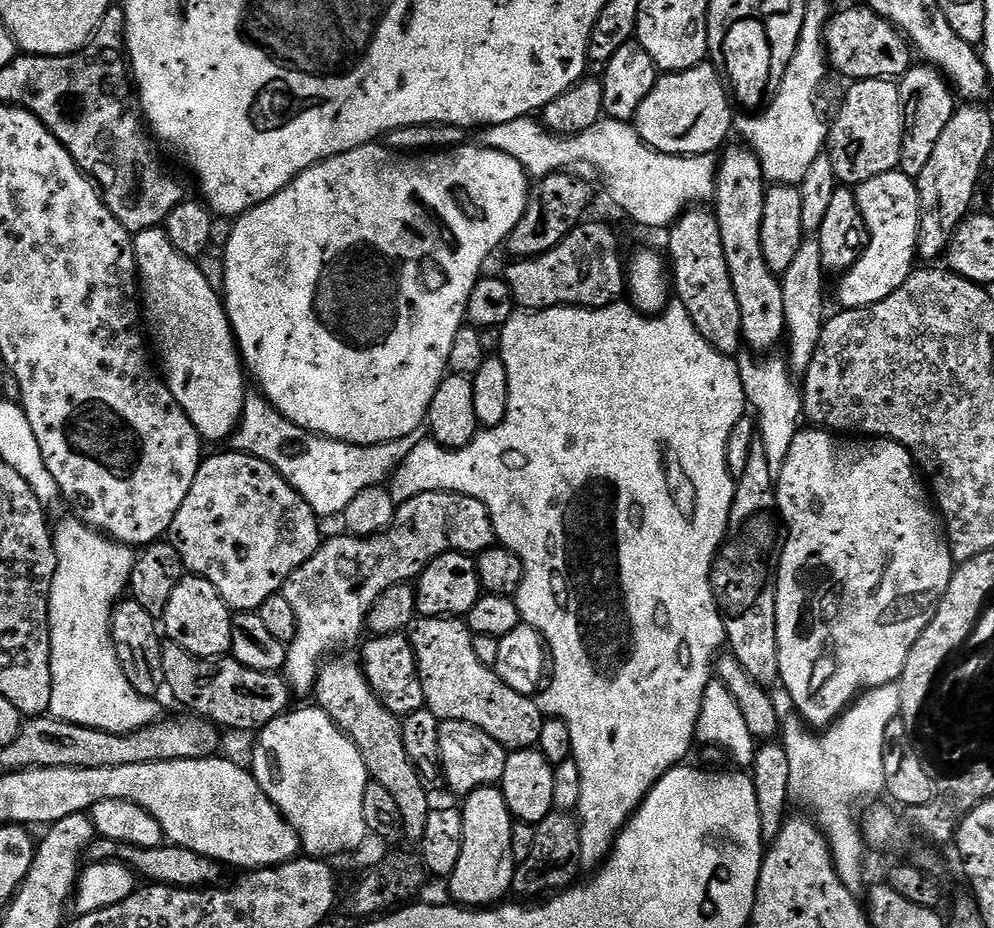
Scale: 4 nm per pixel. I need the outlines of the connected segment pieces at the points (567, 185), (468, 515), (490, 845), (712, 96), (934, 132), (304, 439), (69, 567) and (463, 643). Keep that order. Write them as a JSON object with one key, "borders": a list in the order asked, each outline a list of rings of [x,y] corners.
{"borders":[[[[561,170],[541,177],[529,189],[527,208],[505,240],[505,249],[508,248],[513,259],[528,259],[549,252],[579,225],[591,200],[591,186],[584,179],[574,175],[574,172]]],[[[420,492],[414,498],[410,498],[404,504],[399,505],[396,510],[396,516],[392,520],[389,528],[385,528],[383,532],[375,532],[372,536],[355,536],[353,534],[343,534],[344,536],[332,536],[321,543],[320,549],[308,559],[305,564],[298,566],[298,570],[294,570],[294,574],[290,574],[290,578],[285,582],[282,589],[282,595],[290,602],[290,606],[294,606],[294,614],[298,618],[298,634],[292,639],[292,643],[287,645],[288,657],[284,663],[282,674],[288,681],[290,692],[293,697],[308,696],[311,697],[316,691],[316,679],[320,673],[322,665],[326,658],[331,657],[339,644],[352,644],[356,639],[361,639],[360,631],[365,631],[368,622],[368,612],[374,606],[374,602],[383,592],[390,587],[391,584],[403,584],[412,582],[419,577],[424,570],[424,565],[429,564],[435,556],[441,556],[444,552],[463,552],[465,554],[479,554],[484,552],[497,543],[496,531],[492,525],[490,514],[486,510],[486,506],[478,498],[470,498],[463,496],[457,492]]],[[[489,786],[474,790],[463,797],[462,811],[464,813],[464,841],[462,855],[458,858],[458,866],[454,866],[448,888],[452,891],[451,899],[460,906],[495,906],[505,899],[504,895],[512,892],[512,879],[516,873],[518,861],[514,858],[510,846],[510,834],[514,817],[506,806],[506,798],[500,793],[499,787]]],[[[705,62],[690,70],[661,75],[646,102],[638,106],[634,127],[651,148],[662,154],[706,156],[725,147],[724,139],[733,131],[732,108],[734,104],[721,73]]],[[[927,62],[912,66],[904,76],[899,77],[898,83],[900,97],[904,103],[904,141],[899,171],[917,178],[930,163],[934,146],[938,138],[942,138],[942,130],[946,130],[946,122],[950,122],[950,118],[956,113],[958,96],[948,77],[939,68],[934,68]]],[[[263,394],[245,395],[244,407],[256,408],[256,448],[254,454],[264,460],[315,510],[317,517],[339,517],[366,488],[383,485],[395,472],[396,467],[418,446],[420,432],[411,432],[402,438],[394,438],[381,444],[347,444],[345,440],[332,440],[306,430],[277,410]]],[[[83,519],[64,520],[55,525],[56,573],[48,599],[50,630],[50,670],[52,693],[48,712],[57,720],[81,724],[87,728],[101,728],[107,732],[135,732],[147,724],[157,723],[162,713],[155,699],[138,694],[126,678],[116,657],[112,641],[112,614],[114,606],[129,591],[137,553],[129,545],[97,532]]],[[[420,616],[407,633],[416,655],[424,703],[439,720],[457,720],[478,726],[503,748],[536,748],[540,743],[545,715],[532,696],[523,696],[474,654],[474,633],[455,616]]]]}

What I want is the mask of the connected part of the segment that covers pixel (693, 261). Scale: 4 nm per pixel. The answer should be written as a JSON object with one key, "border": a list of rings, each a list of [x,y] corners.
{"border":[[[693,206],[684,211],[671,225],[668,236],[668,252],[670,257],[670,276],[674,281],[674,296],[681,306],[690,314],[698,334],[714,346],[724,356],[735,357],[736,351],[744,344],[742,334],[742,310],[738,310],[738,298],[734,298],[734,282],[730,282],[730,266],[726,266],[726,250],[722,248],[722,234],[716,221],[715,211],[704,206]]]}

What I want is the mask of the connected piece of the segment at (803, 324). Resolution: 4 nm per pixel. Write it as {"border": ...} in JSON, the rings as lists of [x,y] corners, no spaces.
{"border":[[[805,238],[802,246],[790,262],[790,270],[782,273],[780,285],[782,298],[786,305],[786,345],[788,353],[786,359],[791,371],[802,374],[810,366],[810,358],[814,358],[814,350],[818,346],[818,338],[822,338],[826,311],[824,312],[824,263],[819,239]]]}

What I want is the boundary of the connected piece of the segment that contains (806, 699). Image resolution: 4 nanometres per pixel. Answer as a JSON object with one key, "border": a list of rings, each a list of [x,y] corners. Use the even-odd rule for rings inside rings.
{"border":[[[819,426],[801,427],[794,442],[790,442],[790,454],[778,478],[776,507],[786,525],[786,539],[782,544],[780,567],[776,570],[779,683],[784,684],[793,706],[800,711],[801,718],[799,719],[813,729],[824,730],[843,716],[848,705],[860,693],[867,692],[870,688],[877,688],[883,684],[895,684],[899,681],[902,666],[906,666],[906,658],[910,658],[910,650],[914,642],[918,642],[922,630],[926,630],[930,618],[940,604],[940,599],[946,594],[946,586],[950,586],[950,578],[954,571],[952,548],[948,544],[943,519],[939,511],[930,503],[929,489],[917,465],[910,453],[896,440],[849,438],[847,435],[837,434]]]}

